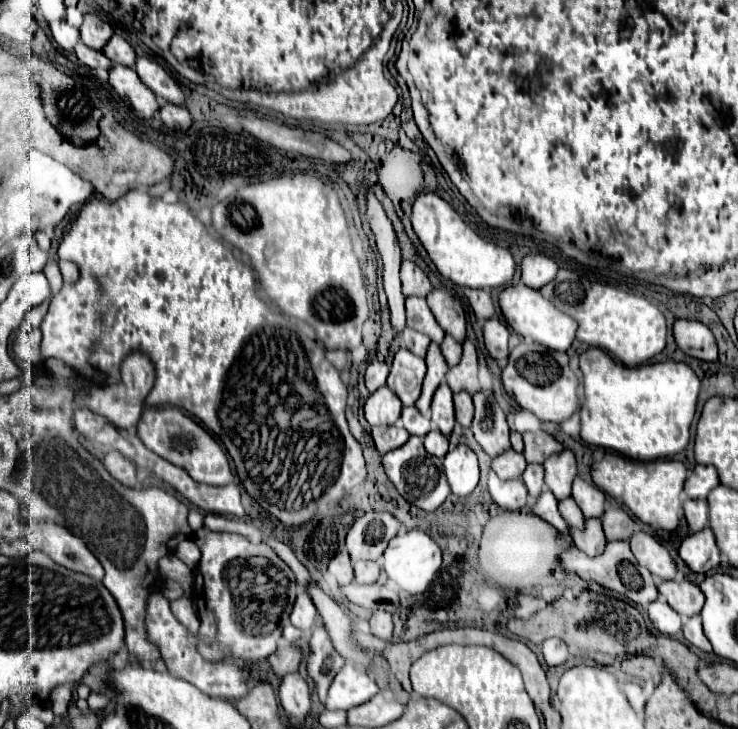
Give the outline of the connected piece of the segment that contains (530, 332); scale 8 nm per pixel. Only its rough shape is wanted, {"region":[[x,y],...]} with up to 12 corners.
{"region":[[519,283],[499,293],[509,327],[567,351],[575,321]]}

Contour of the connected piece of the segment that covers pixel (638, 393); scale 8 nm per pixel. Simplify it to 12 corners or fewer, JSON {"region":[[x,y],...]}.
{"region":[[579,357],[581,439],[635,461],[689,443],[687,363]]}

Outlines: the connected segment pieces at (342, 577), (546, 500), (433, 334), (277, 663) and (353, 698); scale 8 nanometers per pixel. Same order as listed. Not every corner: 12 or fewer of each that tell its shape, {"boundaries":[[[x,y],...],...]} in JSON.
{"boundaries":[[[349,555],[331,559],[329,573],[339,585],[353,581]],[[549,489],[533,507],[533,513],[567,535],[569,525],[557,509],[557,499]],[[409,297],[407,327],[441,343],[439,329],[427,301]],[[293,645],[279,647],[269,659],[277,677],[295,673],[301,651]],[[345,665],[327,693],[327,709],[351,709],[379,691],[373,677]]]}

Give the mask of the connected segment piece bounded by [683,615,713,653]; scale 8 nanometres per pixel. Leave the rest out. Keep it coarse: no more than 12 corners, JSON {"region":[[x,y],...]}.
{"region":[[699,615],[685,619],[683,635],[697,649],[711,653]]}

